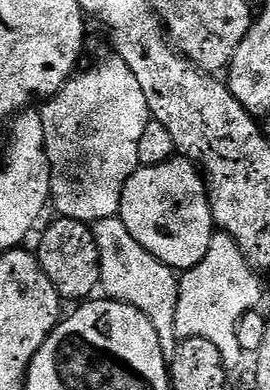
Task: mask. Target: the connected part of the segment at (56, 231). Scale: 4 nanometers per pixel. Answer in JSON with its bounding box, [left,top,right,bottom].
[36,216,101,303]

